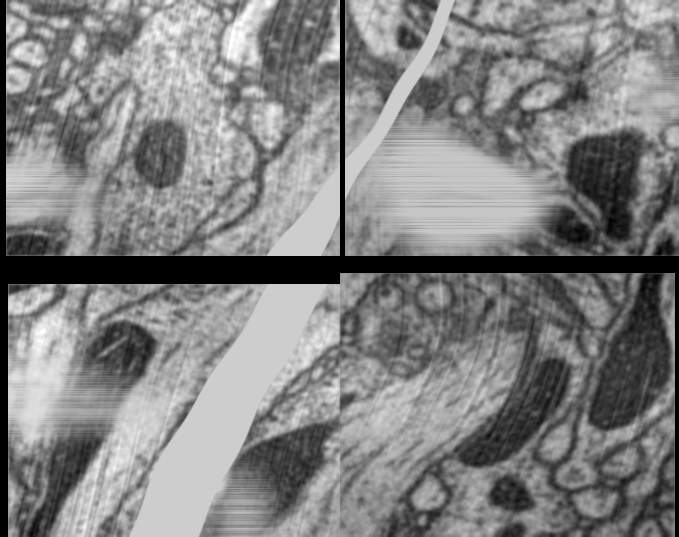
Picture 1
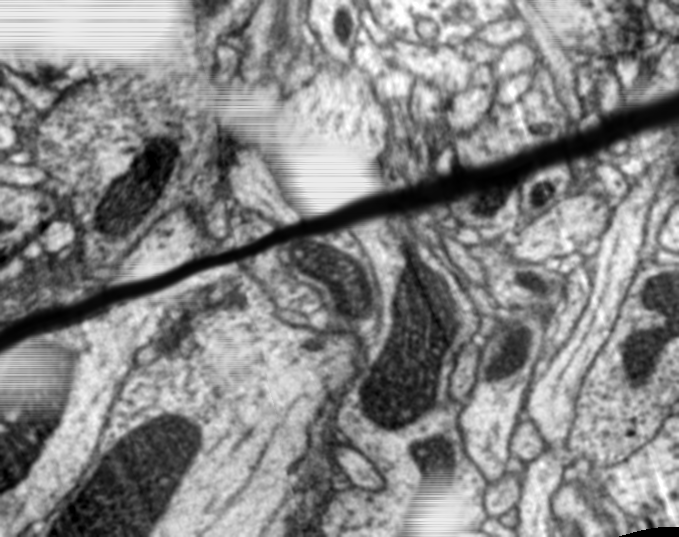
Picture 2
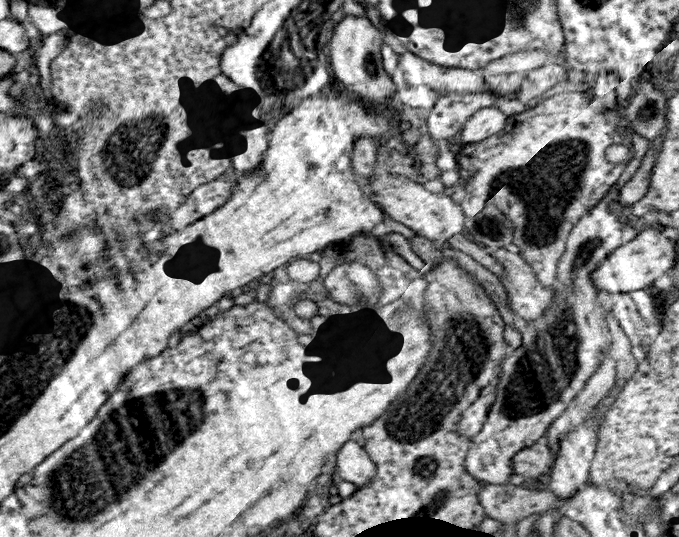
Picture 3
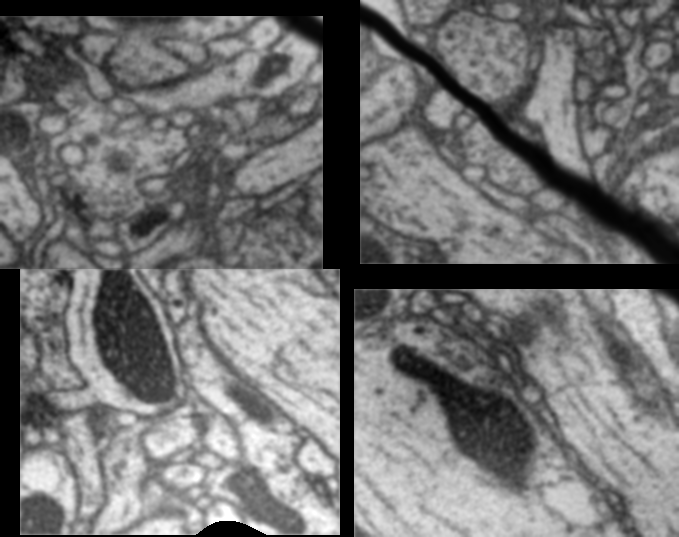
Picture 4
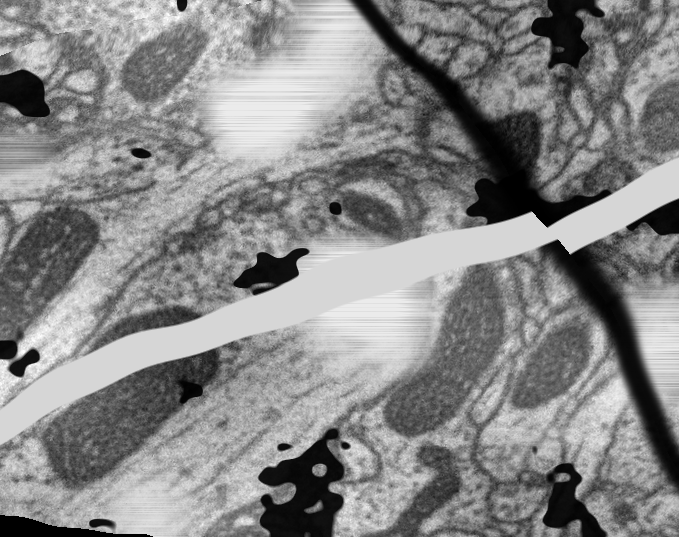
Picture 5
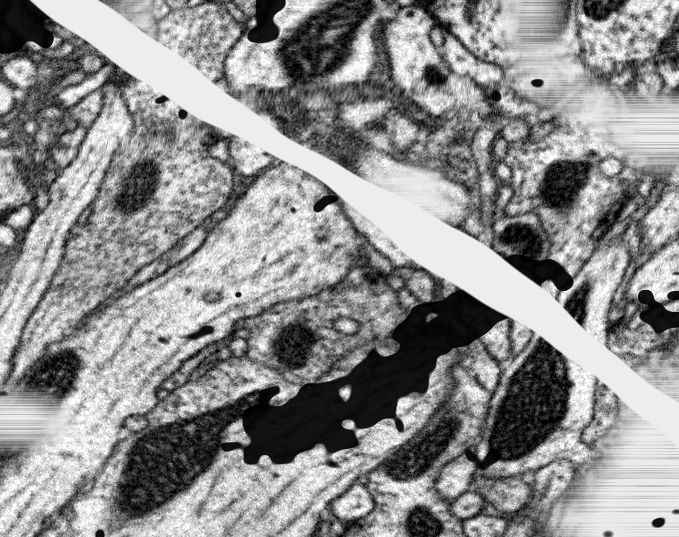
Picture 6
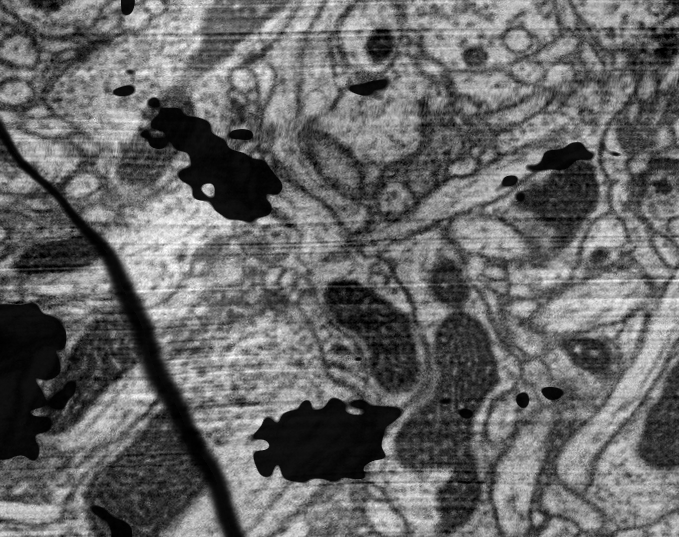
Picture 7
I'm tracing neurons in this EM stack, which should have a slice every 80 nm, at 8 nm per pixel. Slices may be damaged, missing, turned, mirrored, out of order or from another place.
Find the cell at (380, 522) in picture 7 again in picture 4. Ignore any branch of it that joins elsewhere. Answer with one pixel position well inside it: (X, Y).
(311, 457)

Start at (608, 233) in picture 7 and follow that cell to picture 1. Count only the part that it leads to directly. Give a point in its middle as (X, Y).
(649, 355)

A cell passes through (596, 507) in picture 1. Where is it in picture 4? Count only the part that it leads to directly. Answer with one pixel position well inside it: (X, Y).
(183, 476)

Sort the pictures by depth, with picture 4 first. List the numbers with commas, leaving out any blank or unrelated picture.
4, 6, 1, 3, 5, 2, 7

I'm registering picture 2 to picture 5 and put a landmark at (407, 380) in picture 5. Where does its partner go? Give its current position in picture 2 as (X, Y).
(371, 372)

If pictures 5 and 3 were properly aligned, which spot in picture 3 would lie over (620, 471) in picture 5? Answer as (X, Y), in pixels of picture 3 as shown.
(608, 478)

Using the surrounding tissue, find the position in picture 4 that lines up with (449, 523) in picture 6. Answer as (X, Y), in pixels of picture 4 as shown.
(214, 473)

